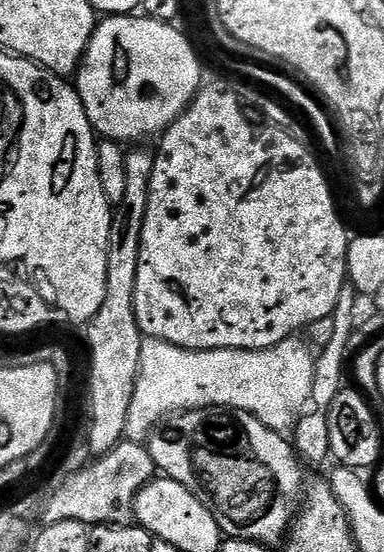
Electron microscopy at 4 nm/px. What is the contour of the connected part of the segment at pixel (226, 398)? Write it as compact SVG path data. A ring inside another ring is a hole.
M290 338L279 342L274 348L264 348L258 352L248 352L242 348L216 348L210 352L196 352L175 346L166 340L142 339L141 361L131 398L131 410L127 410L125 440L130 444L145 444L154 429L170 414L202 410L233 409L250 412L271 430L284 433L285 428L292 429L310 403L315 361L310 345L300 344L299 341L300 339Z

